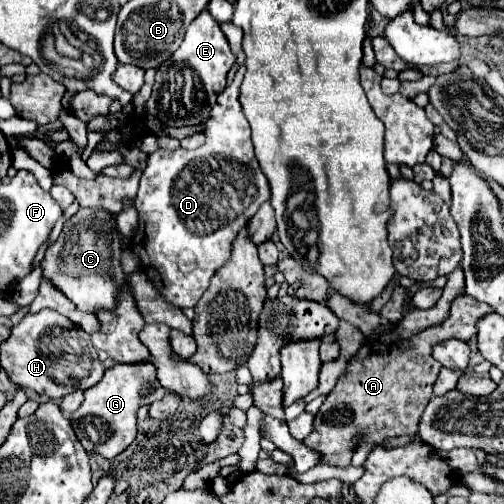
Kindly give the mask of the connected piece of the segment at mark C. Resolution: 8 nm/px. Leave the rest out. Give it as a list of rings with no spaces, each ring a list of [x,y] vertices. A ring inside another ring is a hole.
[[[80,208],[62,228],[58,240],[46,250],[42,260],[44,278],[62,290],[80,310],[112,310],[116,290],[124,290],[126,274],[120,266],[120,244],[116,216],[104,208]]]

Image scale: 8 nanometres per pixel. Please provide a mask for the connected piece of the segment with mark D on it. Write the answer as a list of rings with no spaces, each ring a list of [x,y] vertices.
[[[244,66],[238,68],[234,80],[218,94],[218,100],[216,100],[214,108],[210,110],[210,114],[208,114],[208,118],[204,122],[204,126],[206,126],[206,142],[204,142],[204,146],[200,146],[196,150],[178,148],[174,152],[170,152],[170,150],[156,150],[154,154],[148,156],[148,166],[142,172],[140,188],[138,188],[136,200],[134,200],[134,206],[138,210],[138,228],[136,228],[136,234],[132,238],[132,252],[140,258],[142,270],[146,272],[146,276],[150,278],[150,282],[154,284],[154,288],[158,288],[158,292],[164,296],[164,300],[170,302],[176,308],[182,308],[182,310],[184,308],[192,308],[192,306],[198,304],[198,300],[202,298],[204,290],[208,288],[210,278],[214,276],[214,272],[230,258],[230,244],[232,244],[234,236],[238,234],[238,228],[242,228],[242,224],[246,224],[248,218],[252,218],[256,214],[256,210],[262,206],[262,202],[266,202],[270,198],[270,184],[268,184],[268,178],[264,176],[264,172],[260,170],[258,160],[254,158],[254,148],[252,148],[252,140],[250,140],[250,126],[246,124],[244,114],[242,114],[242,106],[238,102],[238,88],[242,84],[242,78],[244,78]]]

